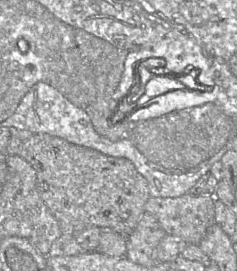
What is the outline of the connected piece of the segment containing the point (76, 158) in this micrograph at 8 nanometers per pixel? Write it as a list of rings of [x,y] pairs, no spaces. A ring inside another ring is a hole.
[[[33,134],[21,142],[18,155],[36,170],[37,189],[52,215],[57,220],[62,235],[76,236],[89,227],[113,230],[128,235],[138,224],[145,203],[151,197],[148,182],[124,157],[112,157],[95,149],[76,145],[50,134]]]

